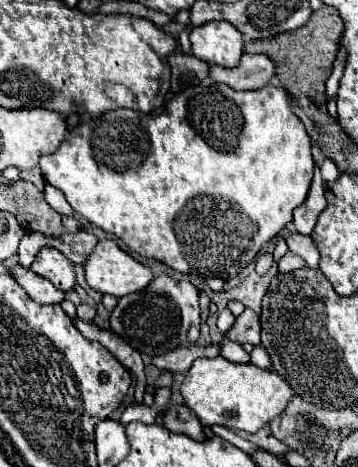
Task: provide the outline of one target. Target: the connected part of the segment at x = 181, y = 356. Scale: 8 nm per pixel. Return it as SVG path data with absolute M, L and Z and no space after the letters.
M210 344L210 346L180 346L176 350L170 350L166 354L160 354L152 360L154 366L170 370L170 372L186 372L192 362L200 356L208 356L208 358L216 358L220 354L219 344Z

